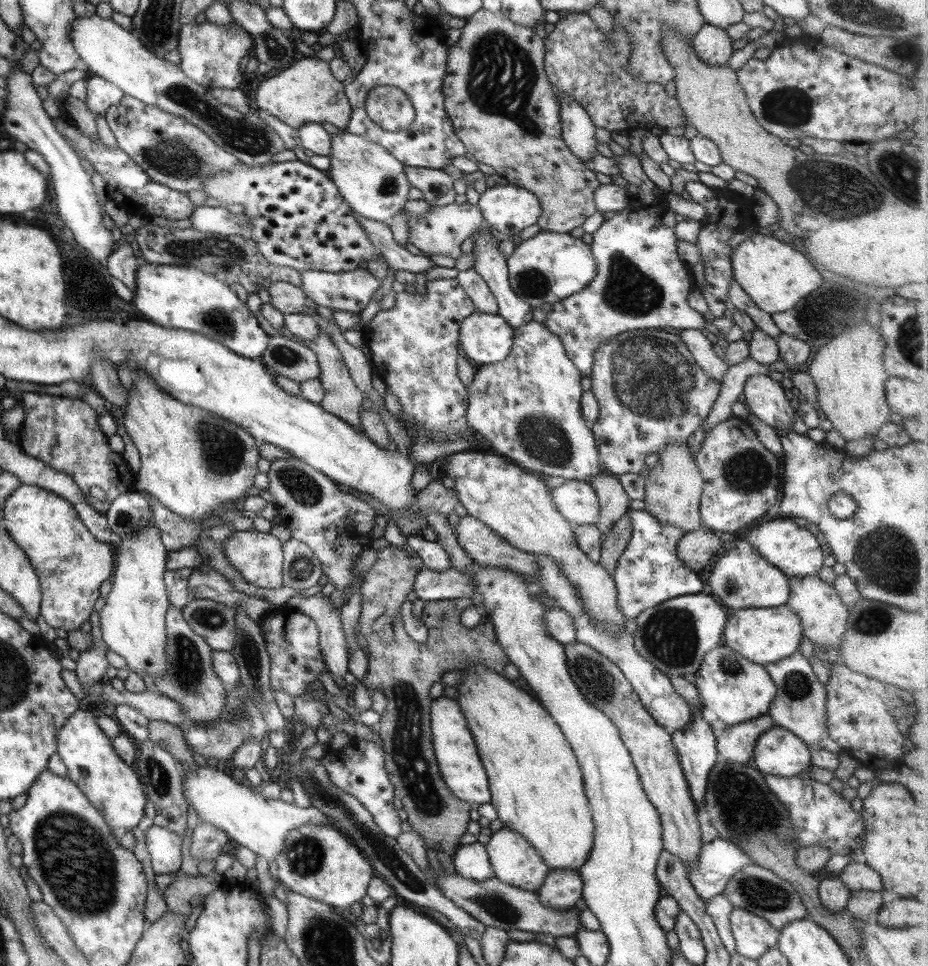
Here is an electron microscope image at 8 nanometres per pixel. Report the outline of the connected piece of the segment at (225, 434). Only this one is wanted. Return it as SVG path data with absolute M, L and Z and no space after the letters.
M136 368L130 369L128 373L136 379L134 386L127 389L129 401L127 412L124 412L124 426L141 458L141 467L136 474L136 492L151 494L172 513L196 523L206 520L222 504L236 502L247 495L246 490L252 488L254 476L259 472L258 461L261 456L258 441L233 422L172 398L158 388L147 372Z

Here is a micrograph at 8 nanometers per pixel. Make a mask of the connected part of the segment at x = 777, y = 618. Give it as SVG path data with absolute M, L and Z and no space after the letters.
M787 605L774 608L744 608L727 620L722 641L752 663L766 666L789 658L800 648L803 628L800 617Z

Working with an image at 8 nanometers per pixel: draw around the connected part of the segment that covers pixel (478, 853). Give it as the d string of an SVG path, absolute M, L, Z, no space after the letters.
M479 841L460 844L452 857L455 871L463 877L481 881L495 876L485 844Z

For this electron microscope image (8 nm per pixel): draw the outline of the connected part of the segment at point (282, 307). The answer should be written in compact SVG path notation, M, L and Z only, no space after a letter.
M276 282L269 286L268 291L271 296L270 304L284 315L296 313L314 317L317 314L317 304L300 287Z

